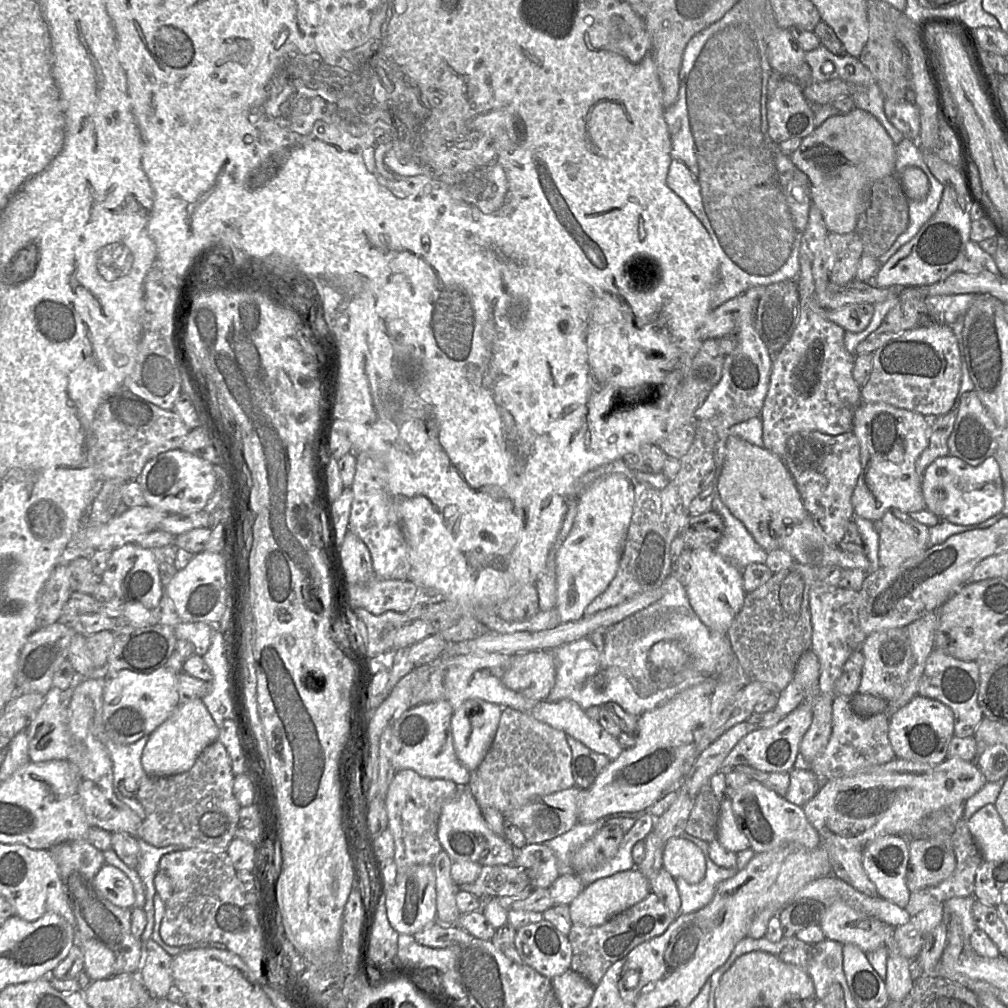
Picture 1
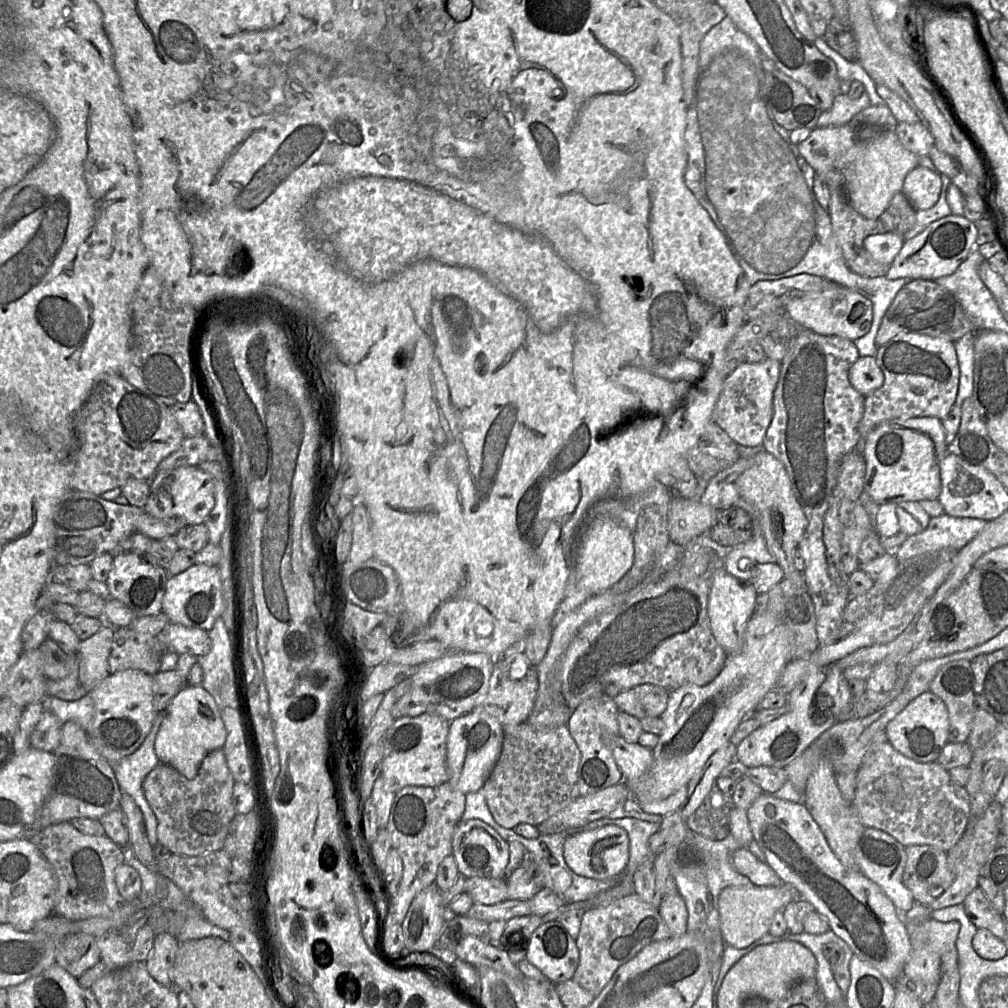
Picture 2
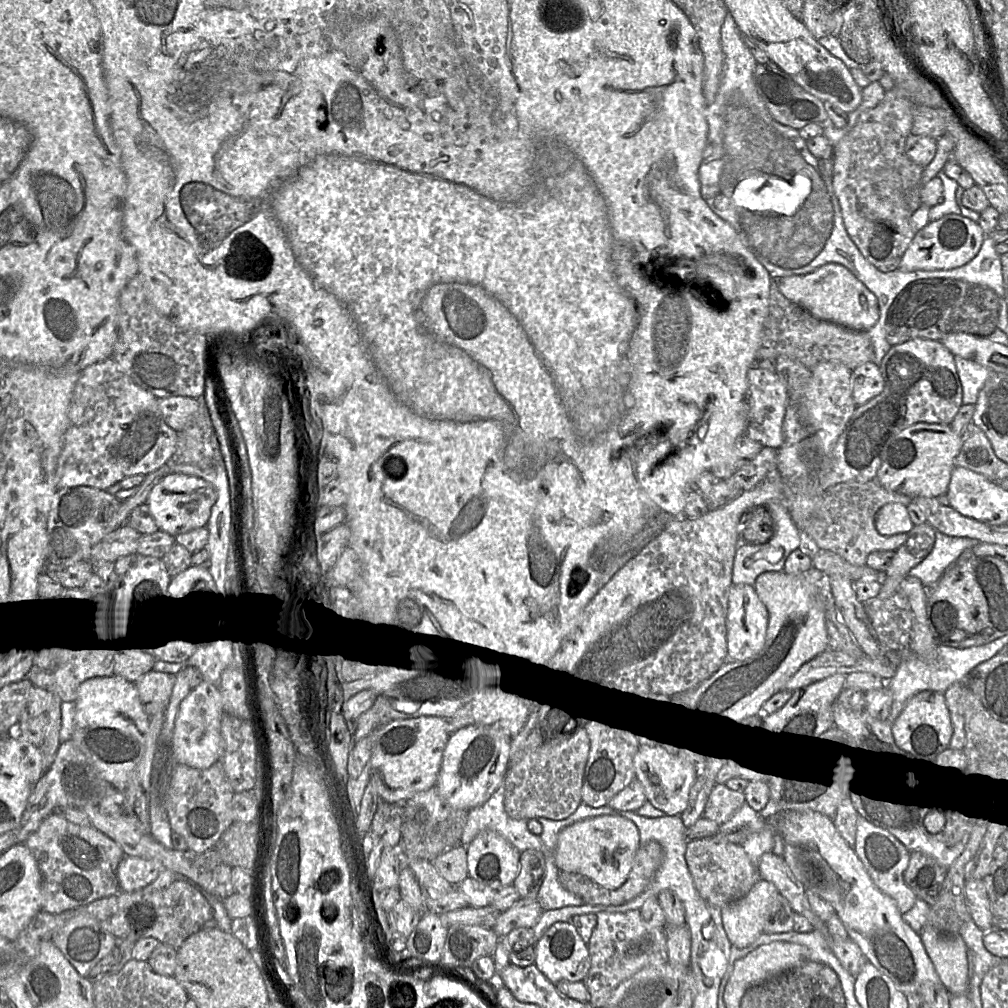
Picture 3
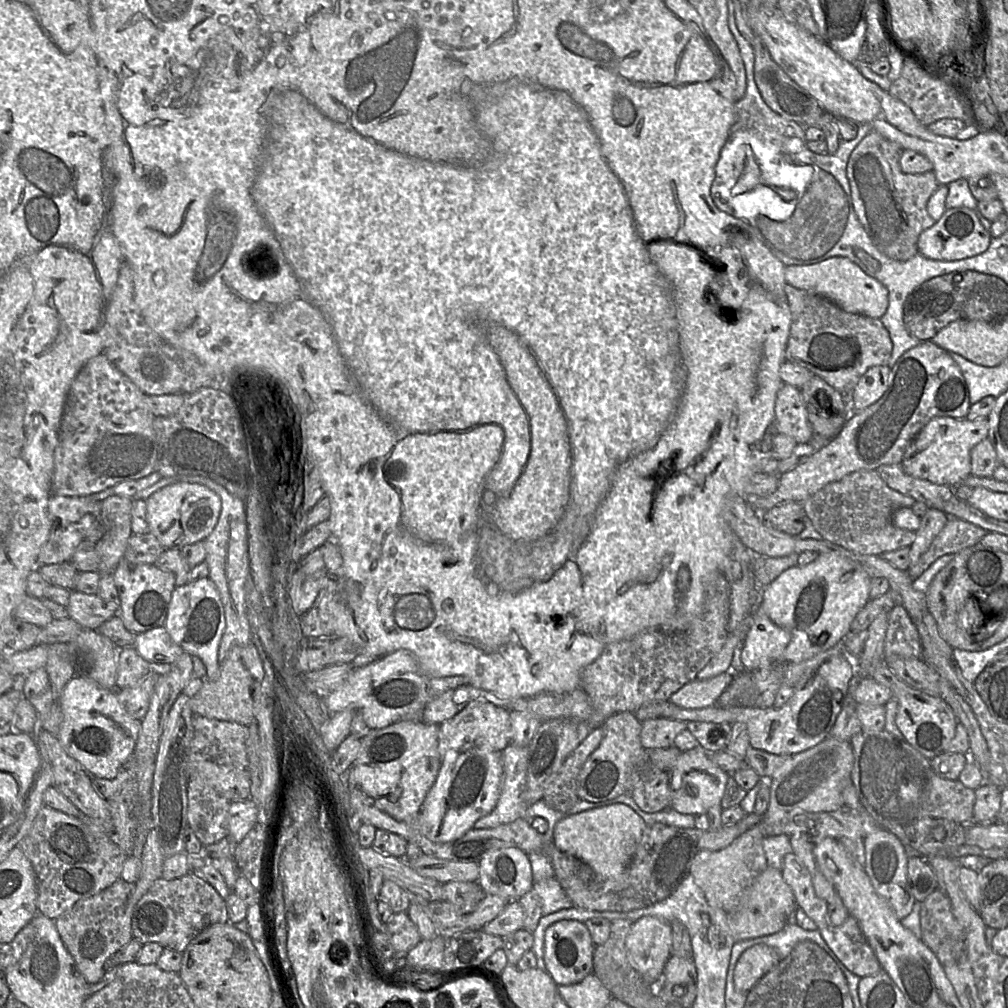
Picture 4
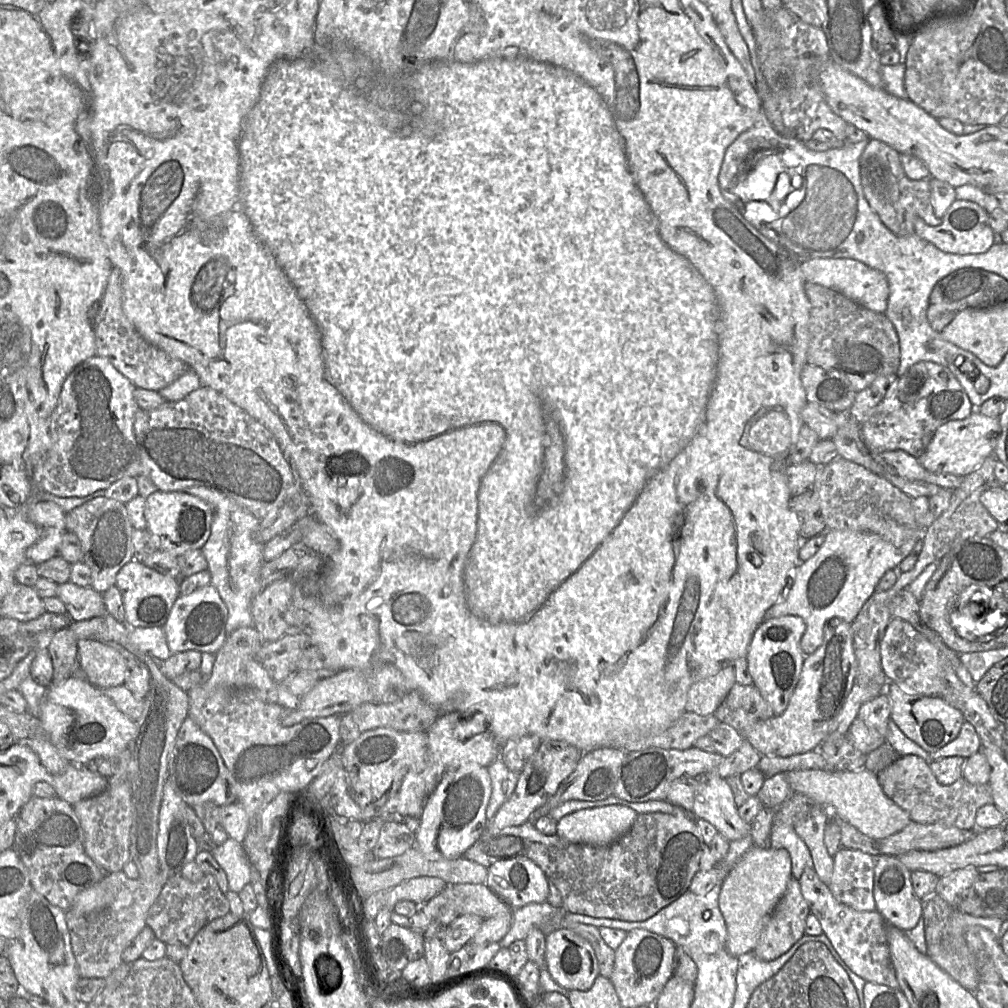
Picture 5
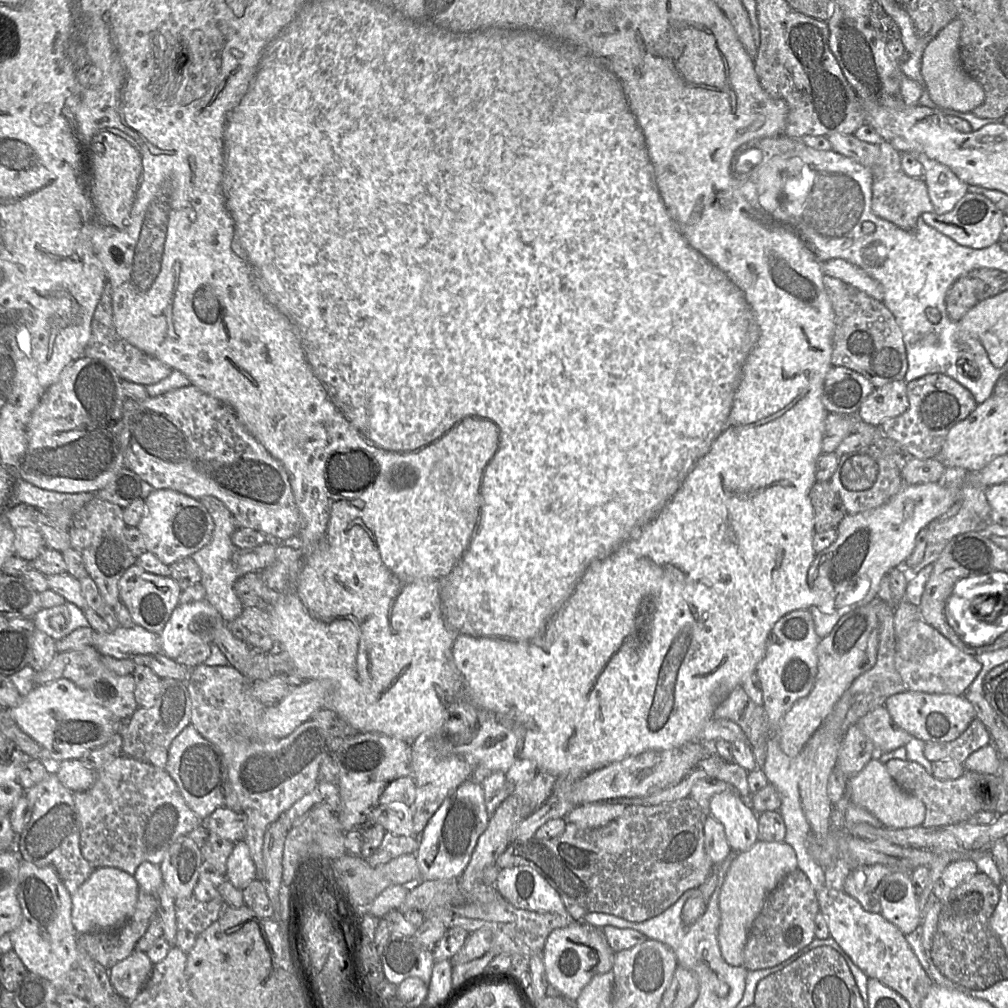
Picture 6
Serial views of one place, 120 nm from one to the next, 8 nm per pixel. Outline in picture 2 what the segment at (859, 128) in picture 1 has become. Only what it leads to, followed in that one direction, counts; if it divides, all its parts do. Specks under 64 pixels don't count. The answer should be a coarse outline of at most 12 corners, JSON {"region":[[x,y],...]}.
{"region":[[850,124],[815,127],[798,150],[849,204],[877,219],[918,157],[894,131],[870,142]]}

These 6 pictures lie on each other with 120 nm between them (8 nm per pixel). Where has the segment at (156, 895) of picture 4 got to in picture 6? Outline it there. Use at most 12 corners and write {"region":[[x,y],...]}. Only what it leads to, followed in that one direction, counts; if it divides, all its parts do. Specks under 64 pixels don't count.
{"region":[[194,895],[175,899],[177,929],[198,936],[227,907],[221,895],[209,902]]}

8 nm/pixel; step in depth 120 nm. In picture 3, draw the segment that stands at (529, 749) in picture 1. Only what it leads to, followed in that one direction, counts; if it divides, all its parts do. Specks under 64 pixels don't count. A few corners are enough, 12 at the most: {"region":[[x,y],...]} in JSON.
{"region":[[574,735],[510,759],[513,819],[562,820],[581,804],[590,744]]}

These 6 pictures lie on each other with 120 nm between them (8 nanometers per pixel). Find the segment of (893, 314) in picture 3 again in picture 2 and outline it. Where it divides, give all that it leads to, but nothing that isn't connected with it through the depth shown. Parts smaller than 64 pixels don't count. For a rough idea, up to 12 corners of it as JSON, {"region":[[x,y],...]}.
{"region":[[925,279],[897,293],[875,337],[956,341],[977,329],[956,296]]}

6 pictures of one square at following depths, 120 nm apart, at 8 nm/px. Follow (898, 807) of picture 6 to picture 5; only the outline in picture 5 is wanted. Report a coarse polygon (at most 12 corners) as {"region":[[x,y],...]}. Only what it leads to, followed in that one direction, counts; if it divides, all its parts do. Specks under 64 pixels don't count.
{"region":[[867,769],[786,773],[791,792],[861,833],[902,831],[909,814]]}

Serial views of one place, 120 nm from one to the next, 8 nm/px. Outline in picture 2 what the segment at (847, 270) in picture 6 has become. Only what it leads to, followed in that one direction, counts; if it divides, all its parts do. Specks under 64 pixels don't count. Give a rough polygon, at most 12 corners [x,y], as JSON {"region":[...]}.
{"region":[[838,284],[793,298],[796,323],[852,341],[867,334],[872,302]]}

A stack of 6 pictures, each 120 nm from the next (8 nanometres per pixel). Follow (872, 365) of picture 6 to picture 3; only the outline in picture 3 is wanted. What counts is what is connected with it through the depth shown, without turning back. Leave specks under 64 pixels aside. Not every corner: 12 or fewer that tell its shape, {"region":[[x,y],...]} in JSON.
{"region":[[771,283],[758,360],[872,362],[868,331],[814,317]]}

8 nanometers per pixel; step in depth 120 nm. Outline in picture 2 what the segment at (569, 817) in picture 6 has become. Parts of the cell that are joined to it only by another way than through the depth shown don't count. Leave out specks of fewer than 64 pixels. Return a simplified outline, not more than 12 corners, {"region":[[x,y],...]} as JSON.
{"region":[[612,824],[571,835],[563,857],[579,876],[614,877],[629,860]]}

